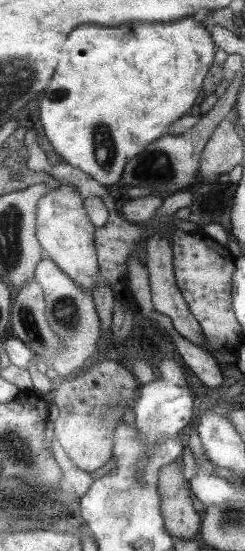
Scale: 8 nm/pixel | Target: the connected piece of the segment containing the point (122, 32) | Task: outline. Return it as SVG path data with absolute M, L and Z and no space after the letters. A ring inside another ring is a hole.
M186 17L174 22L134 22L134 20L131 20L120 24L120 26L110 28L102 28L100 25L80 25L80 30L72 30L70 38L64 42L64 48L58 55L60 61L57 62L55 76L52 77L45 90L45 96L40 102L40 120L50 144L56 148L56 152L63 162L79 168L82 172L86 172L106 188L110 188L114 184L119 186L127 162L138 153L142 153L149 145L158 141L164 134L167 134L168 128L171 128L172 124L184 117L184 114L194 106L194 100L198 98L200 88L202 88L202 80L208 74L210 64L214 60L214 52L216 52L217 47L214 46L214 43L215 41L210 31L206 30L200 22L192 20L192 17Z

